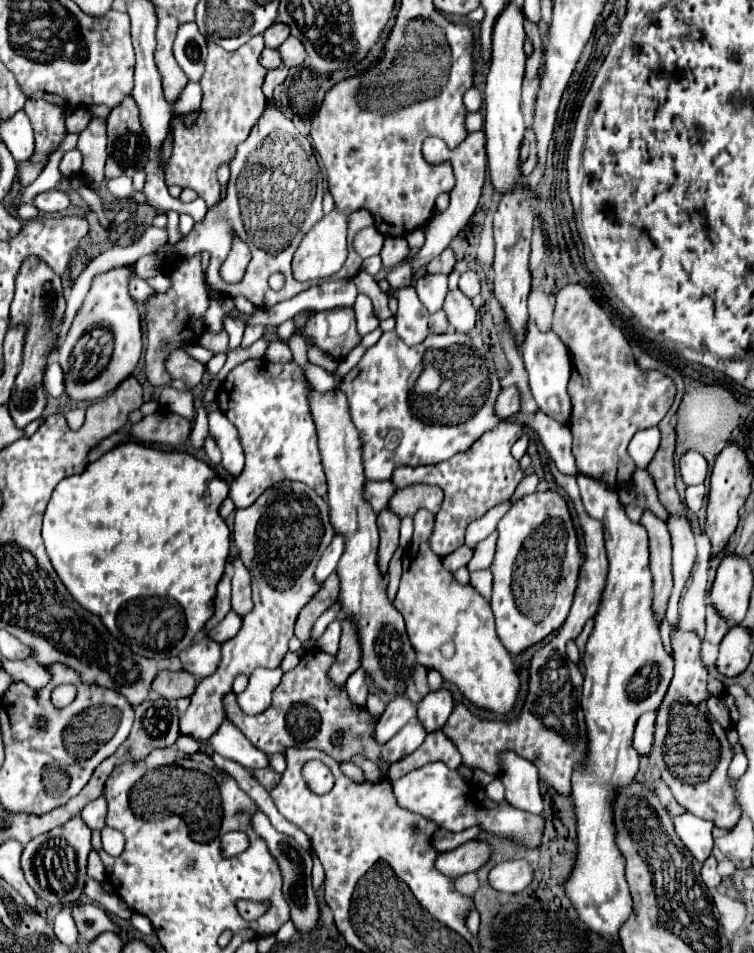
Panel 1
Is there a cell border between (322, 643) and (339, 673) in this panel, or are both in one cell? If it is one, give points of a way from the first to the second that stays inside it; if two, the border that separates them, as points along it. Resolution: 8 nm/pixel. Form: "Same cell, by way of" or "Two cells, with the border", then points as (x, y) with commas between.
Two cells, with the border (336, 655), (338, 654), (340, 637), (342, 632), (340, 621)

